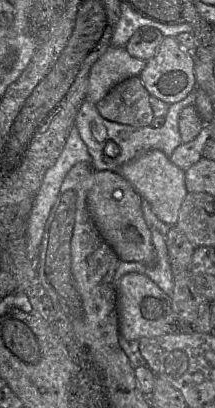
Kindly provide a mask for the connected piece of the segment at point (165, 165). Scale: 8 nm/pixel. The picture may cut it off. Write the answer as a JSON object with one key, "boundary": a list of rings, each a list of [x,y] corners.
{"boundary":[[[160,150],[147,151],[124,164],[119,173],[133,185],[143,199],[151,204],[153,212],[162,222],[169,226],[177,224],[180,207],[188,194],[185,171],[172,163],[165,153]]]}

